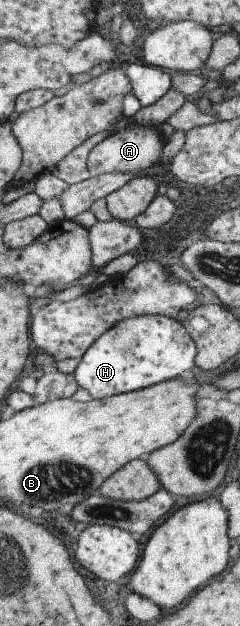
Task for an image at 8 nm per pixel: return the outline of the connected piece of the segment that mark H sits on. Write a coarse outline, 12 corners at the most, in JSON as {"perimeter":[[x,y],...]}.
{"perimeter":[[180,319],[102,332],[72,375],[102,399],[179,377],[196,346]]}

